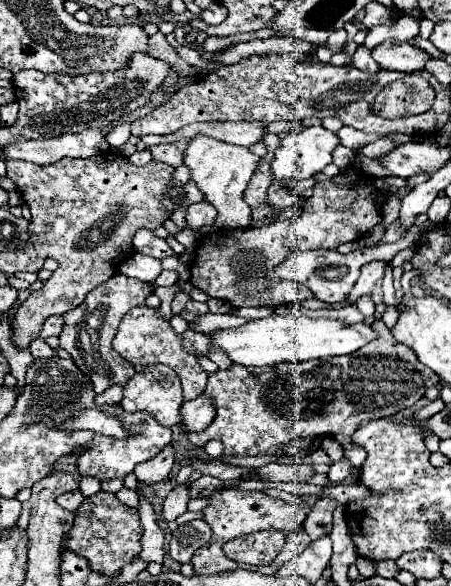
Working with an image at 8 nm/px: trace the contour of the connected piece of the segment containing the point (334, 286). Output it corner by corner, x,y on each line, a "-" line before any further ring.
427,221
425,225
413,225
399,241
395,243
381,243
377,247
363,247
363,249
357,249
357,251
351,251
347,255
339,253
339,251
303,251
303,253
297,253
297,255
289,255
273,273
269,273
265,279
257,279
257,281
243,281
241,287
247,291
247,293
259,293
259,291
265,291
269,287
269,283
273,281
281,281
281,279
291,279
291,281
297,281
301,285
305,285
315,299
319,301
325,301
325,303
341,303
349,297
349,293
353,291
353,285
357,283
359,279
359,273
361,273
361,267
369,261
391,261
401,249
407,249
407,247
415,247
419,243
419,235
423,235
423,231
429,231
431,223

